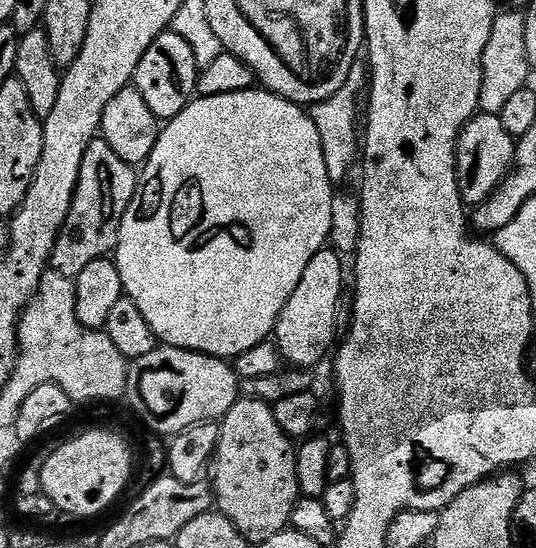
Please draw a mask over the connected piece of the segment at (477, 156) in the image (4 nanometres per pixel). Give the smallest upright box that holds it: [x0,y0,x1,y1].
[457,112,517,206]

